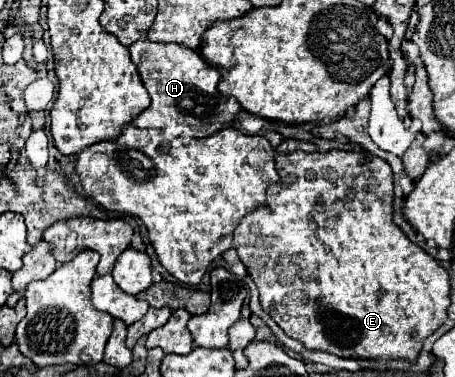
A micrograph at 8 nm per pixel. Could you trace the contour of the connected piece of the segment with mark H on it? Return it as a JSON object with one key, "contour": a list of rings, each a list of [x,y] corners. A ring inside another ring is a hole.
{"contour":[[[136,40],[130,48],[132,62],[136,64],[142,84],[148,90],[152,102],[146,110],[134,116],[132,124],[138,128],[158,128],[172,136],[192,136],[204,138],[218,132],[226,122],[236,120],[236,114],[242,110],[232,100],[222,98],[216,90],[220,80],[218,72],[206,64],[206,60],[182,44],[162,44],[150,40]]]}

